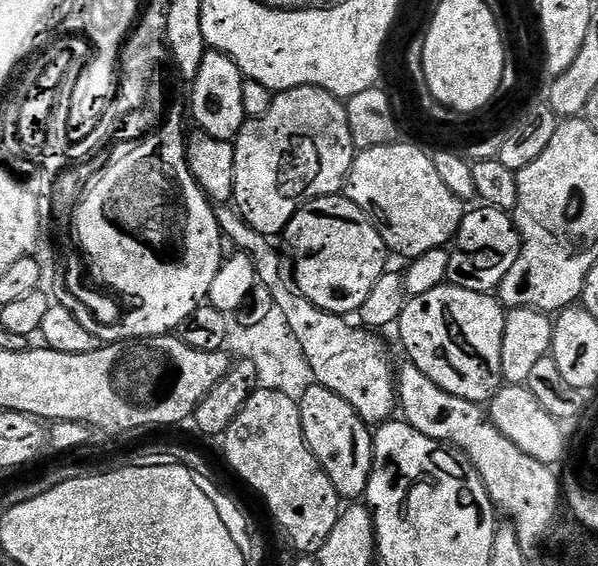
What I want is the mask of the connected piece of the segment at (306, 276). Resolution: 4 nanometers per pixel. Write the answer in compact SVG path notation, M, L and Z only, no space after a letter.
M343 193L306 200L287 220L286 239L286 250L295 262L296 284L300 292L313 305L330 314L347 317L350 311L351 314L358 312L359 307L365 305L365 297L369 297L373 285L377 285L377 281L381 281L381 277L389 270L389 252L378 227L371 216L366 215Z

